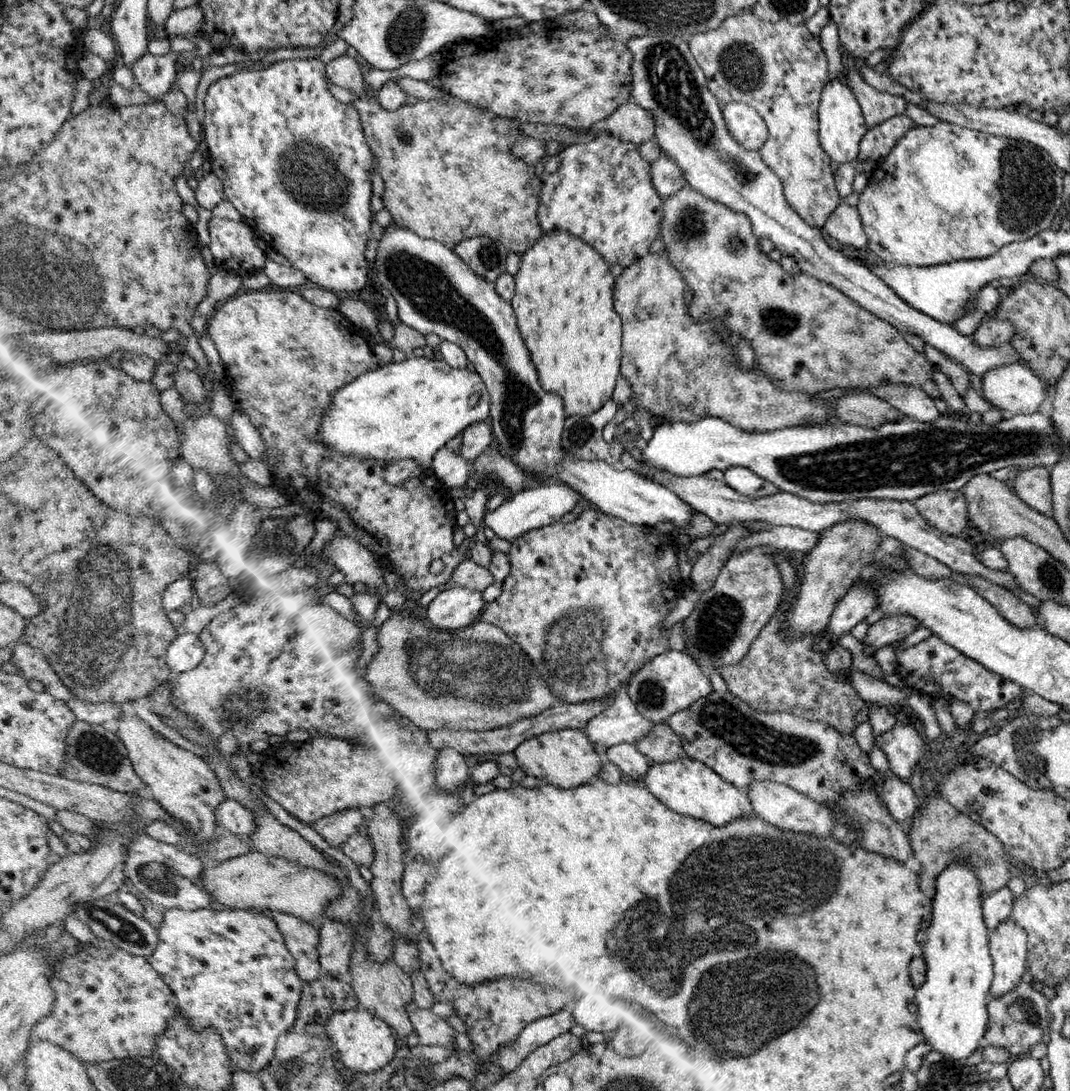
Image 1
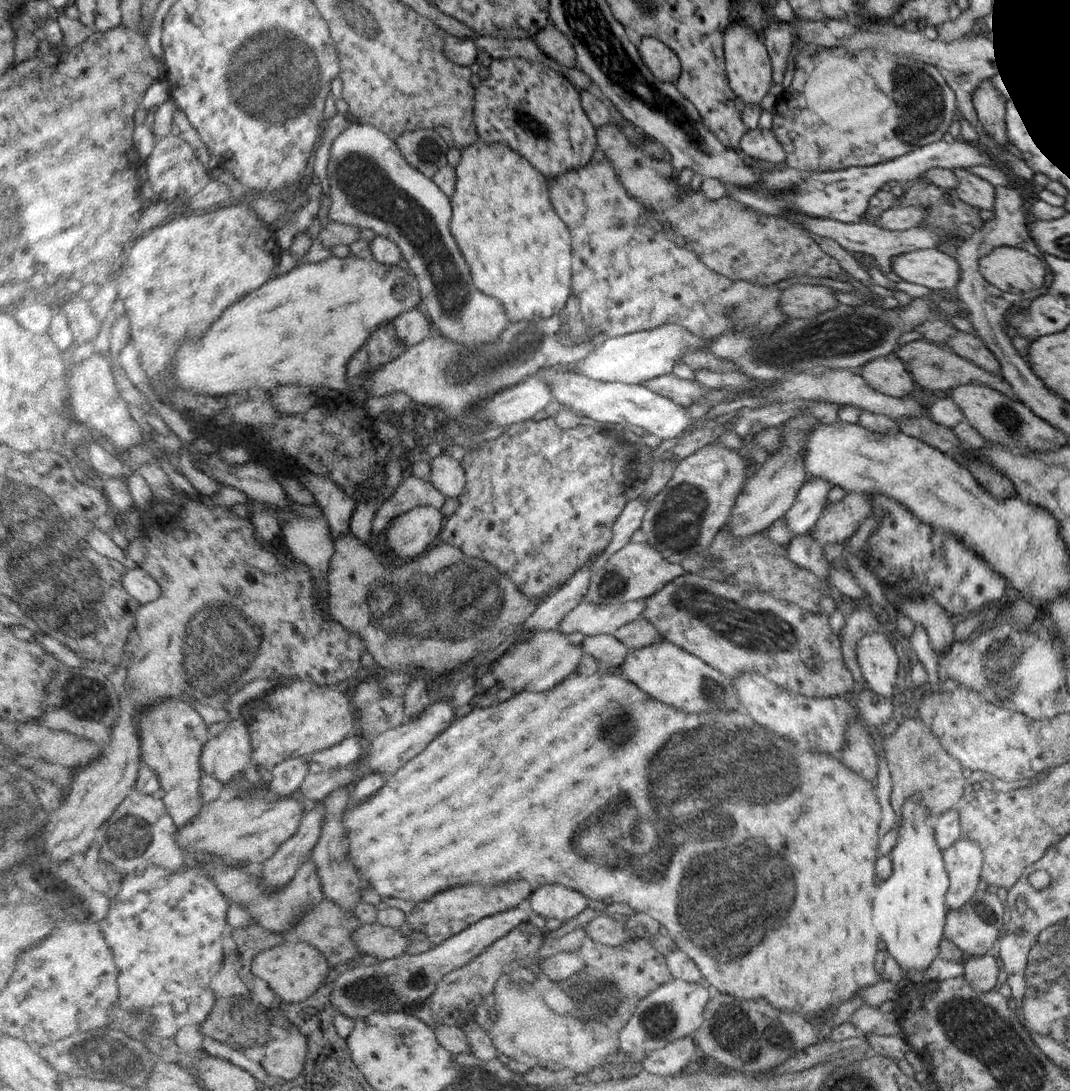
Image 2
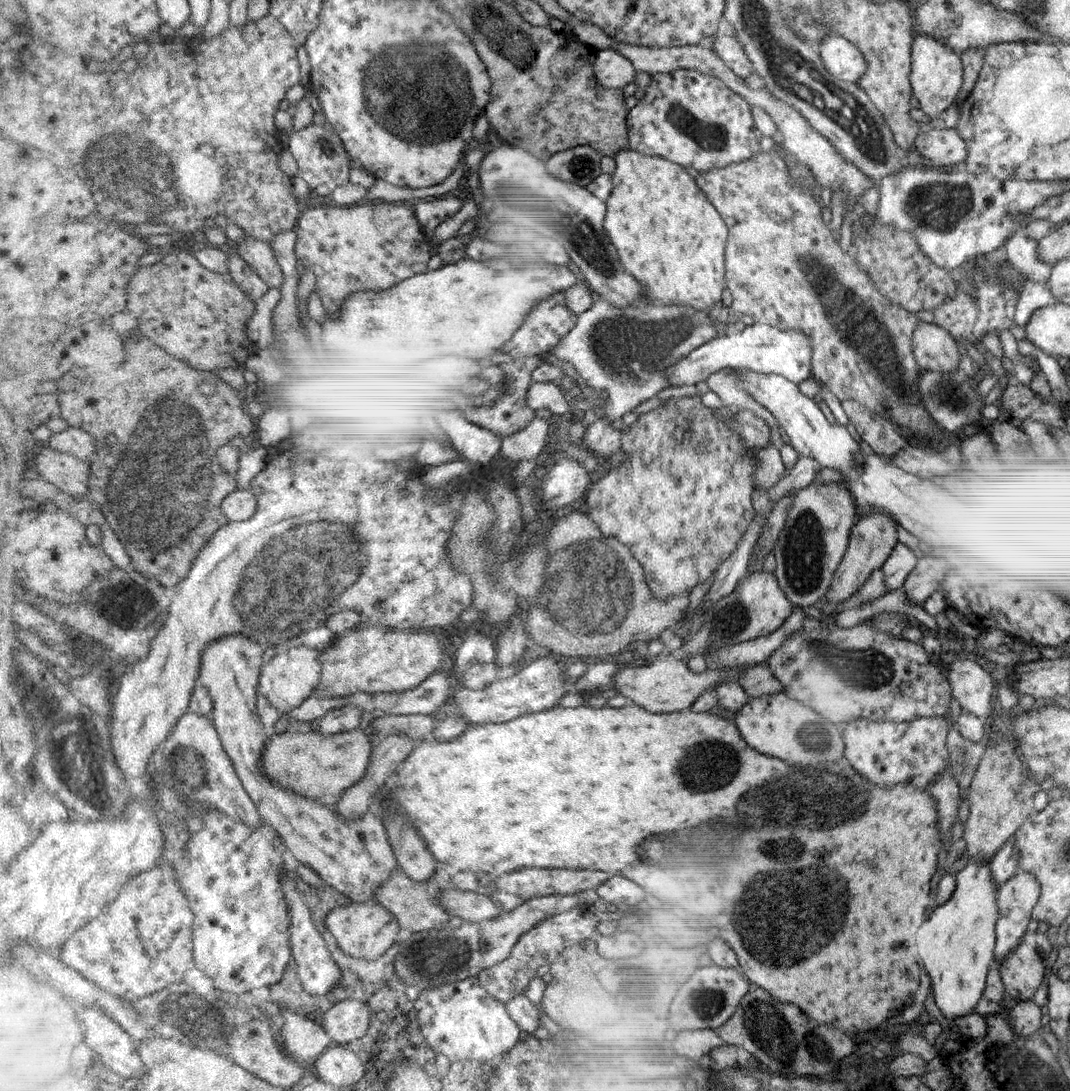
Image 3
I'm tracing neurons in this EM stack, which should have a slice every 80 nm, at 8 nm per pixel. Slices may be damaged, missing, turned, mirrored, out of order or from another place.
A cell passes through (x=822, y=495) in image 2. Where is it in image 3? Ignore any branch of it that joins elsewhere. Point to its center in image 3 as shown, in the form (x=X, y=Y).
(x=903, y=561)

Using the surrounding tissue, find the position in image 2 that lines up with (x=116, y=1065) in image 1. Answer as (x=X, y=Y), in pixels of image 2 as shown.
(x=63, y=1043)

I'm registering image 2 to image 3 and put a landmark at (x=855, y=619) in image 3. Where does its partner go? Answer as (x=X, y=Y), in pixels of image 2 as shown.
(x=740, y=576)

